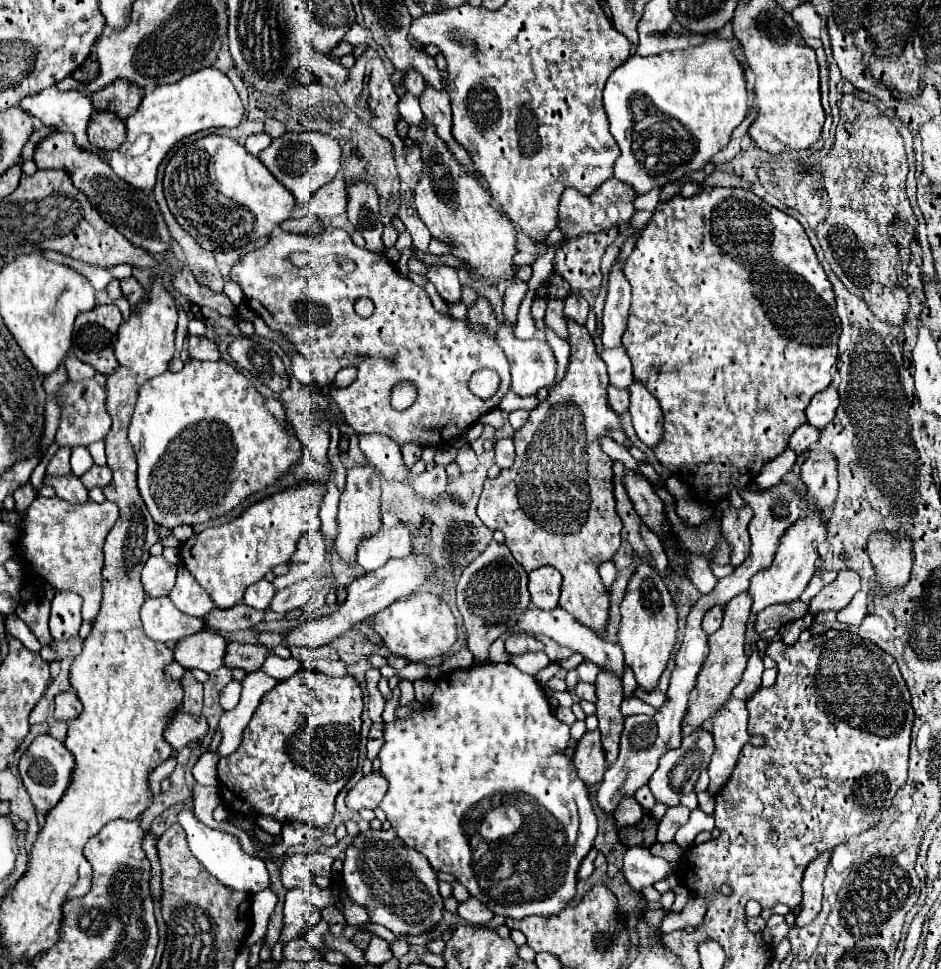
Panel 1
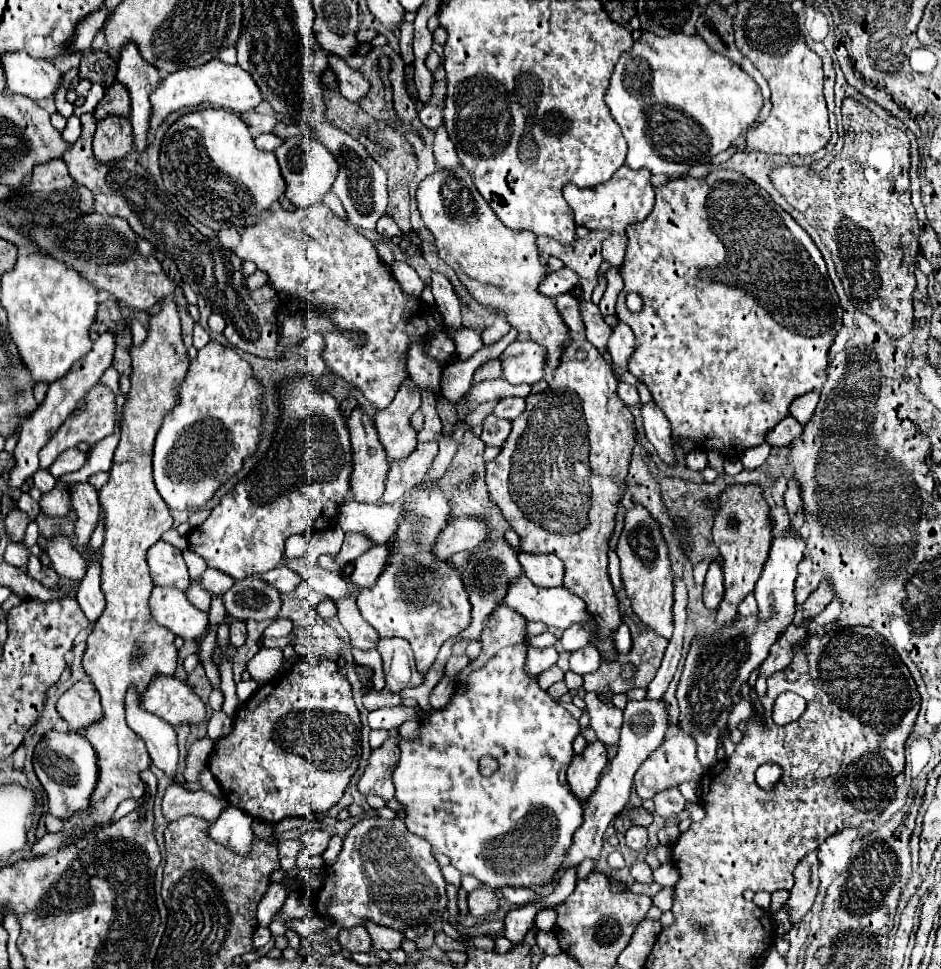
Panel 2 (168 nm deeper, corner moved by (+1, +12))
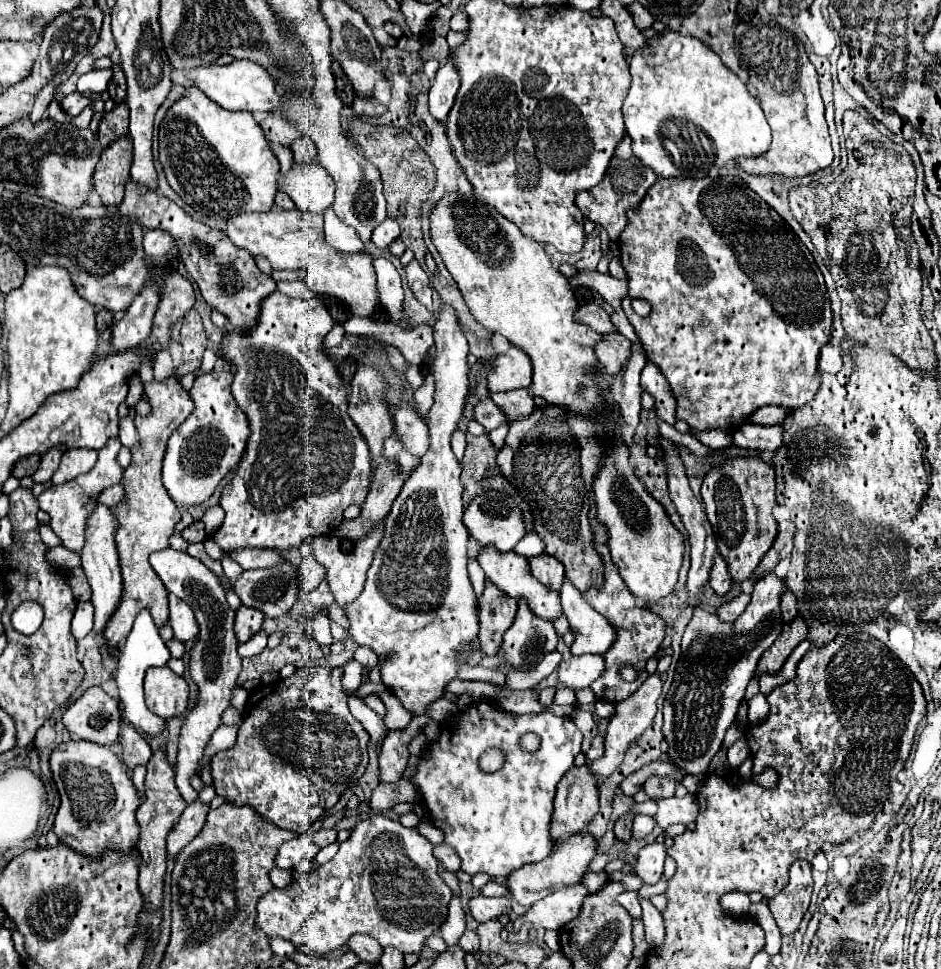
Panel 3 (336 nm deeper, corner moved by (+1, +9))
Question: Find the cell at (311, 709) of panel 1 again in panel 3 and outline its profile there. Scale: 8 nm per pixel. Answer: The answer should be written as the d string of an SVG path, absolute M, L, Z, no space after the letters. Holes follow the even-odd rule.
M307 665L287 679L257 685L243 715L235 745L211 759L217 795L227 803L253 807L281 829L311 833L313 821L359 781L369 759L369 735L347 709L341 669Z

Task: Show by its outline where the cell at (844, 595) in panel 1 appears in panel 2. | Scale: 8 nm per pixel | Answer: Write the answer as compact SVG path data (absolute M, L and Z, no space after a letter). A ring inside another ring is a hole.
M823 580L823 582L819 584L819 588L805 600L805 604L801 604L801 606L795 608L797 612L795 612L793 624L795 624L795 626L803 626L805 620L809 620L809 618L821 614L821 610L823 610L831 600L833 600L831 586Z

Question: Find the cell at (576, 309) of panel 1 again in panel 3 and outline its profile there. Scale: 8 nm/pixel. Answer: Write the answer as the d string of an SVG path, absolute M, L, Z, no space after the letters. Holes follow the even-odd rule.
M617 331L611 333L603 333L603 339L595 345L595 355L603 367L603 371L613 377L615 373L621 371L623 363L629 357L629 347L631 341L627 337L623 337Z

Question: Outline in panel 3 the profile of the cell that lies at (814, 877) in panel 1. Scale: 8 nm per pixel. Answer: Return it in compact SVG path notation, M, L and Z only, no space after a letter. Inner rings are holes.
M795 861L789 869L787 887L769 901L769 909L781 929L781 935L791 935L797 931L805 911L809 909L813 891L811 863Z

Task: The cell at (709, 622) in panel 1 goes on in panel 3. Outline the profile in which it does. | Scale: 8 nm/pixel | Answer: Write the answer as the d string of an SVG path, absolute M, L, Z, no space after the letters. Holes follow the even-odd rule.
M715 555L715 559L713 559L709 587L715 591L715 595L725 595L731 589L731 575L729 575L727 563L723 561L721 555Z

